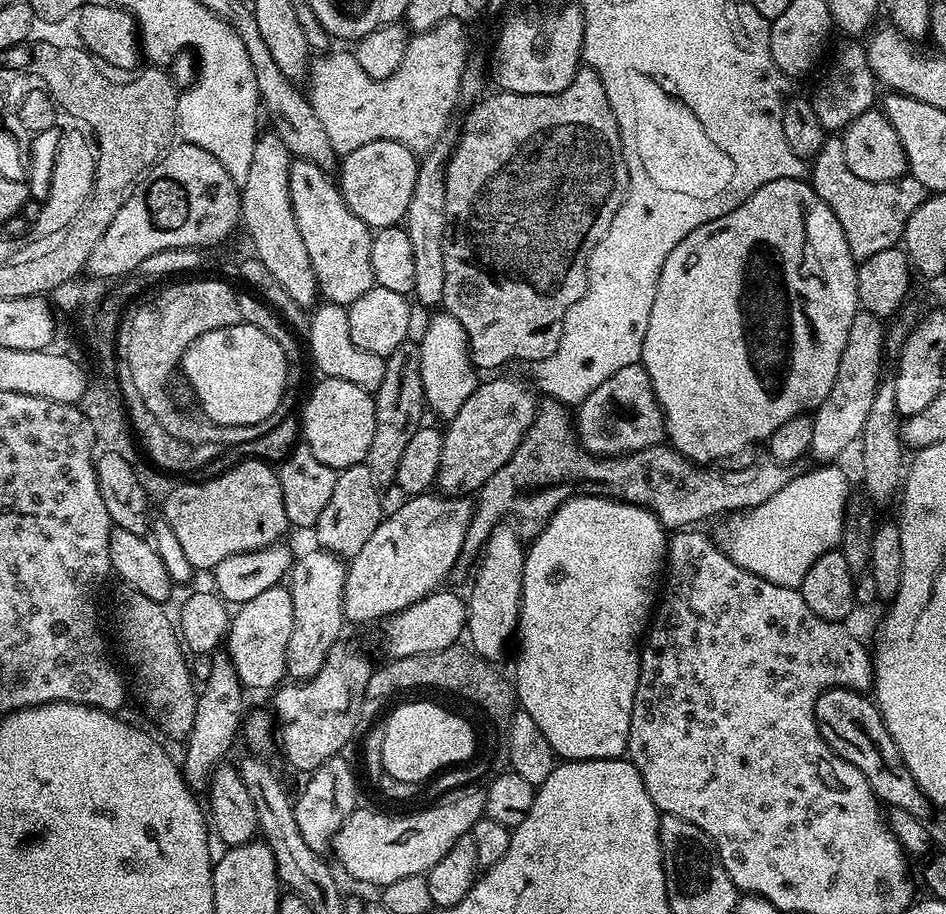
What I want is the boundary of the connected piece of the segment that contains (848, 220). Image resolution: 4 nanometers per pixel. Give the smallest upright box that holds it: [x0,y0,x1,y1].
[810,134,926,262]

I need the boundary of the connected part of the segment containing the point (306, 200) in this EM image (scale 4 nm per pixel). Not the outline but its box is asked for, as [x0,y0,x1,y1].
[289,159,374,305]

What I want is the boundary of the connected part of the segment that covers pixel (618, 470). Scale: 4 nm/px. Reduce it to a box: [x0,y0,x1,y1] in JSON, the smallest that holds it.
[463,398,793,557]

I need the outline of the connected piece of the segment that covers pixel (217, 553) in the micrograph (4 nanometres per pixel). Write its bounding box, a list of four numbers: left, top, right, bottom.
[162,460,290,570]

